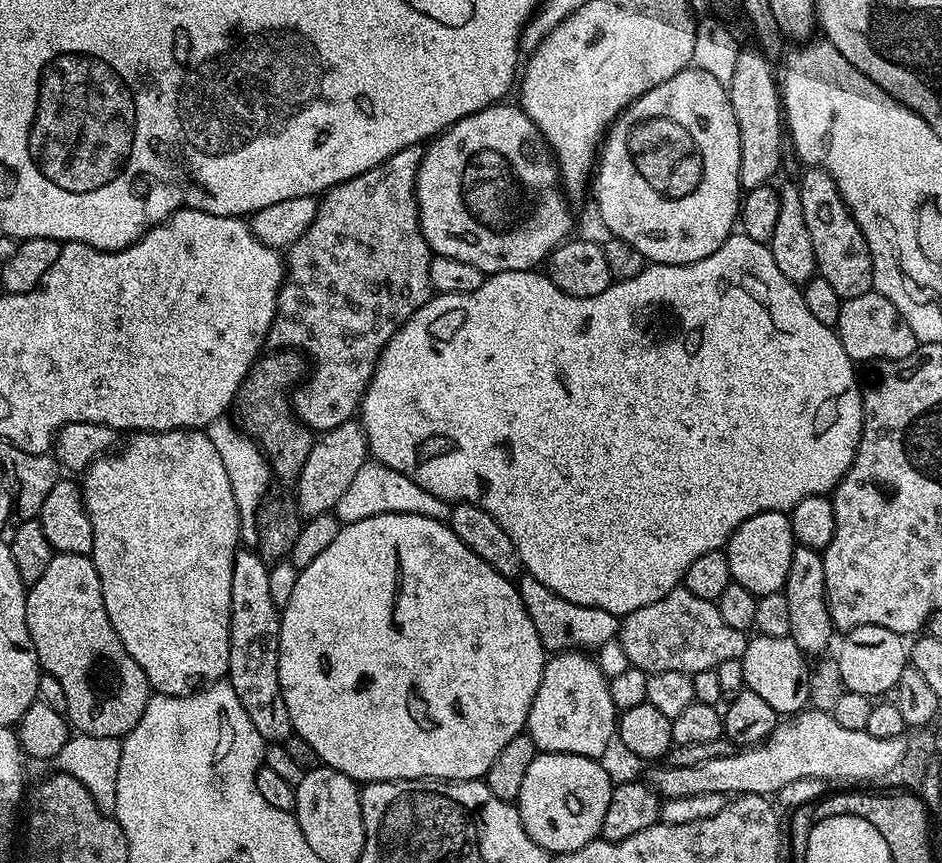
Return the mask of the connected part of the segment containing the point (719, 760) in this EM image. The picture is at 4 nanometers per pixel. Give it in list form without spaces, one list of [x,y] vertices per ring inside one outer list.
[[[805,710],[789,715],[785,720],[788,720],[785,724],[784,721],[777,723],[761,744],[741,747],[729,756],[706,758],[706,762],[694,766],[649,767],[652,769],[646,777],[647,783],[664,800],[690,798],[690,794],[771,797],[789,782],[798,782],[798,778],[825,782],[876,780],[887,772],[895,773],[906,751],[904,736],[883,740],[864,730],[846,730],[846,726],[838,726],[836,719],[826,712]]]

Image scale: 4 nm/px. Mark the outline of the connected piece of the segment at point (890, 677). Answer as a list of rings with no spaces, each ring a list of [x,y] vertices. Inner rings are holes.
[[[858,626],[843,633],[844,641],[840,644],[840,653],[835,653],[835,660],[842,673],[842,682],[847,691],[862,694],[869,698],[883,697],[886,690],[896,686],[902,670],[909,667],[910,648],[905,637],[894,630],[882,626]]]

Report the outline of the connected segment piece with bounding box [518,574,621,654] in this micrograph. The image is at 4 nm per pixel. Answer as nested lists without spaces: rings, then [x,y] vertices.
[[[527,574],[519,577],[518,587],[522,606],[526,606],[526,614],[530,614],[534,622],[534,630],[538,630],[538,638],[542,642],[545,653],[592,650],[588,648],[600,648],[607,640],[617,639],[621,617],[610,614],[610,610],[598,610],[594,606],[578,606],[562,598],[562,594],[550,590],[550,586],[542,586],[538,578]]]

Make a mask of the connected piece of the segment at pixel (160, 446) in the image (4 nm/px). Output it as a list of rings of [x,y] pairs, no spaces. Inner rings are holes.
[[[179,428],[178,430],[170,430],[169,432],[133,432],[127,437],[128,441],[123,444],[119,450],[113,451],[107,456],[101,456],[82,473],[82,491],[84,494],[84,508],[88,511],[90,518],[90,526],[94,530],[94,546],[92,547],[92,561],[98,570],[98,578],[102,586],[102,602],[106,602],[106,614],[110,618],[110,626],[114,626],[114,630],[118,634],[118,638],[122,642],[122,646],[126,646],[126,654],[130,654],[130,658],[134,658],[134,662],[138,662],[138,666],[142,670],[142,674],[146,674],[149,689],[153,693],[161,696],[188,696],[192,692],[198,692],[201,688],[223,681],[228,674],[228,663],[230,662],[230,582],[234,578],[234,558],[238,549],[241,547],[240,538],[240,519],[238,518],[238,506],[234,502],[234,490],[230,490],[230,474],[226,474],[226,466],[222,466],[222,454],[218,454],[218,450],[214,450],[214,442],[210,442],[207,431],[197,430],[194,428]]]

